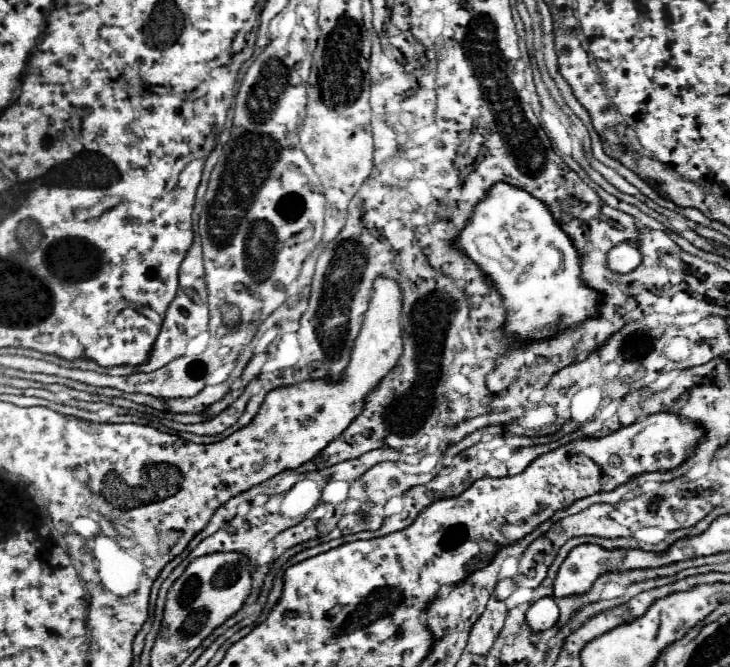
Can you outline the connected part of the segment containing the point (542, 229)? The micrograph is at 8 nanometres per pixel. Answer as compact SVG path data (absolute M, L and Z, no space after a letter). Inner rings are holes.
M505 182L495 184L487 198L477 204L471 220L463 228L463 232L455 238L455 246L469 256L473 262L481 266L481 270L495 282L499 294L505 298L509 318L507 330L515 334L519 340L547 338L557 330L567 326L575 326L591 316L597 316L597 306L601 302L601 294L593 288L587 288L579 280L579 256L567 238L567 234L557 226L549 210L525 190L513 188Z

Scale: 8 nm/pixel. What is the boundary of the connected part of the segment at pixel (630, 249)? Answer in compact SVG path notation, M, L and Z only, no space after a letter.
M635 242L617 244L617 248L611 248L609 252L609 268L619 274L631 272L639 264L641 264L641 256L639 256L639 246Z

